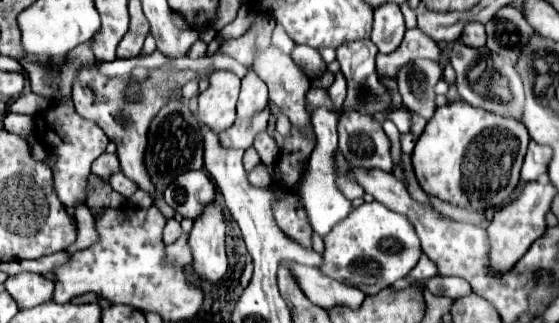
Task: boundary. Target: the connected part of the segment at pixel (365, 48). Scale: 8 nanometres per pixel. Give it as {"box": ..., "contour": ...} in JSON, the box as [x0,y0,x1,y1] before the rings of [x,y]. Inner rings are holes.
{"box":[336,38,392,114],"contour":[[[362,38],[360,42],[346,42],[344,46],[336,48],[336,60],[340,62],[342,74],[348,80],[348,96],[344,100],[342,110],[354,108],[364,114],[376,114],[376,112],[384,112],[390,108],[392,96],[388,94],[388,90],[380,84],[380,80],[376,76],[376,66],[374,66],[376,54],[378,54],[378,50],[370,38]]]}

